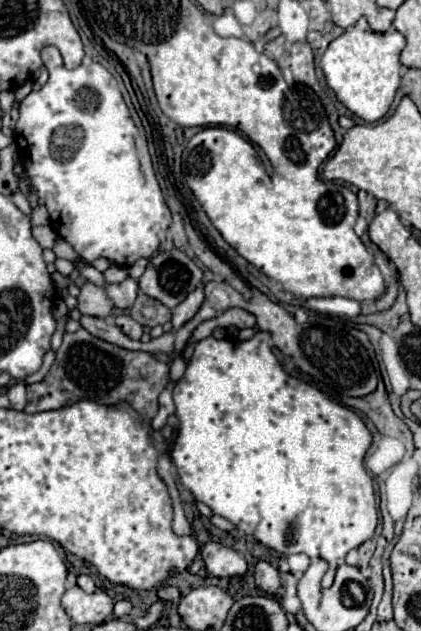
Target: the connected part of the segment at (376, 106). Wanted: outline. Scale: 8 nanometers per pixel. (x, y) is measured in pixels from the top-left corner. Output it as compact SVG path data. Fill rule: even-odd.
M361 18L351 32L343 32L339 38L335 38L323 58L321 58L321 68L325 74L325 80L329 88L335 92L337 100L347 106L355 116L359 116L365 122L377 122L381 120L393 102L393 96L399 88L399 52L403 50L403 36L391 28L383 34L373 32L367 24L365 18Z

